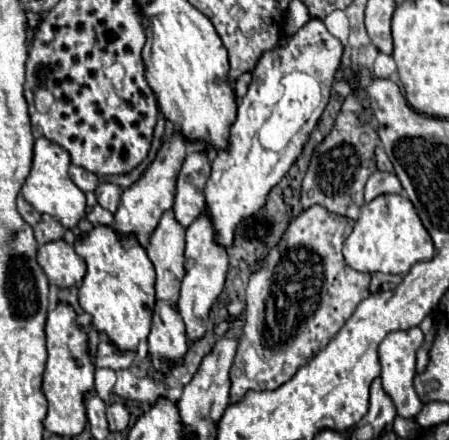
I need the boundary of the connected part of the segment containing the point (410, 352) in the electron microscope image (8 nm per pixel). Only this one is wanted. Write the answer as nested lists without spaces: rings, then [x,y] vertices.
[[[415,326],[409,330],[395,330],[389,332],[387,338],[379,346],[379,360],[381,360],[381,380],[383,380],[383,390],[391,396],[397,414],[403,418],[415,418],[419,410],[423,408],[415,388],[413,388],[413,376],[415,376],[415,360],[417,360],[417,350],[423,344],[423,332]]]

